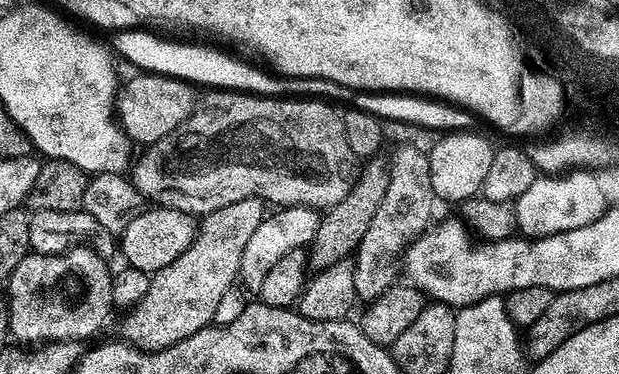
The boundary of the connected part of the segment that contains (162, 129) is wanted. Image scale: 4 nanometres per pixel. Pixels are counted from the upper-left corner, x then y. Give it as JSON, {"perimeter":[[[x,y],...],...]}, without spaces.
{"perimeter":[[[138,72],[135,78],[121,83],[116,94],[116,121],[131,143],[149,144],[168,136],[188,120],[196,105],[195,87],[191,83],[168,75]]]}

